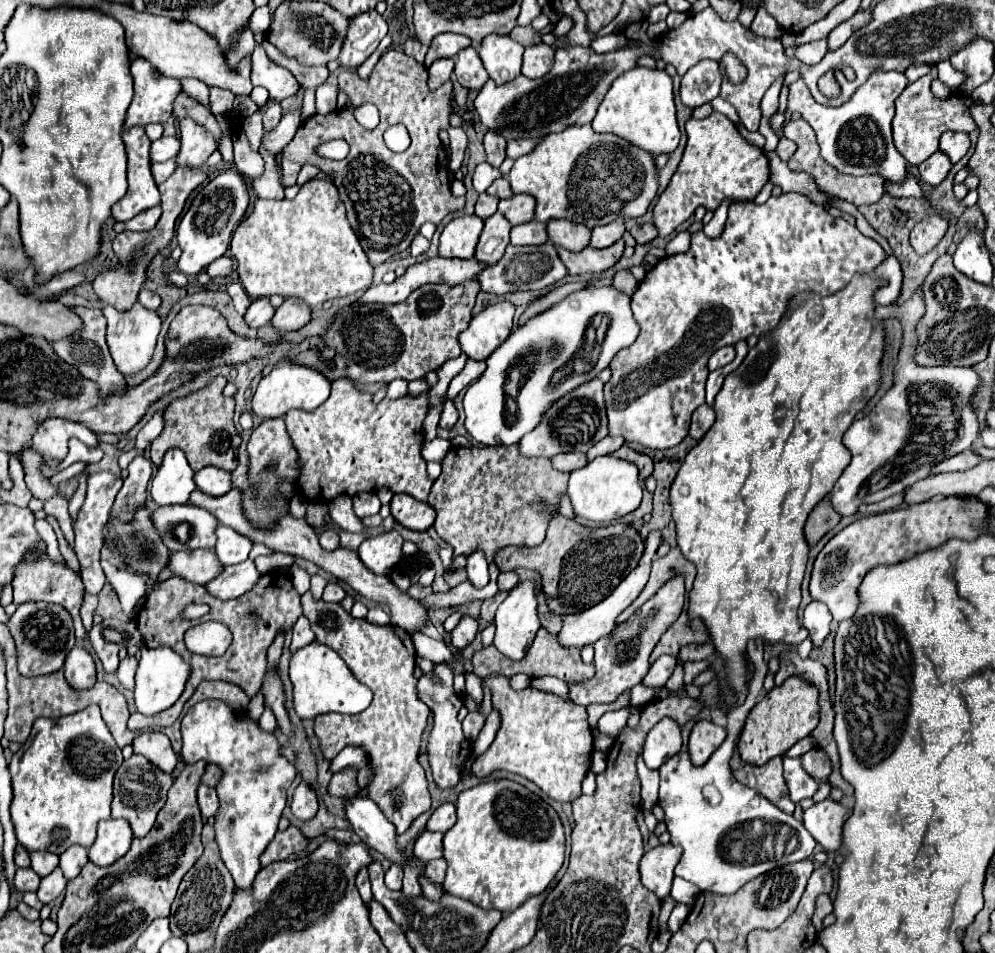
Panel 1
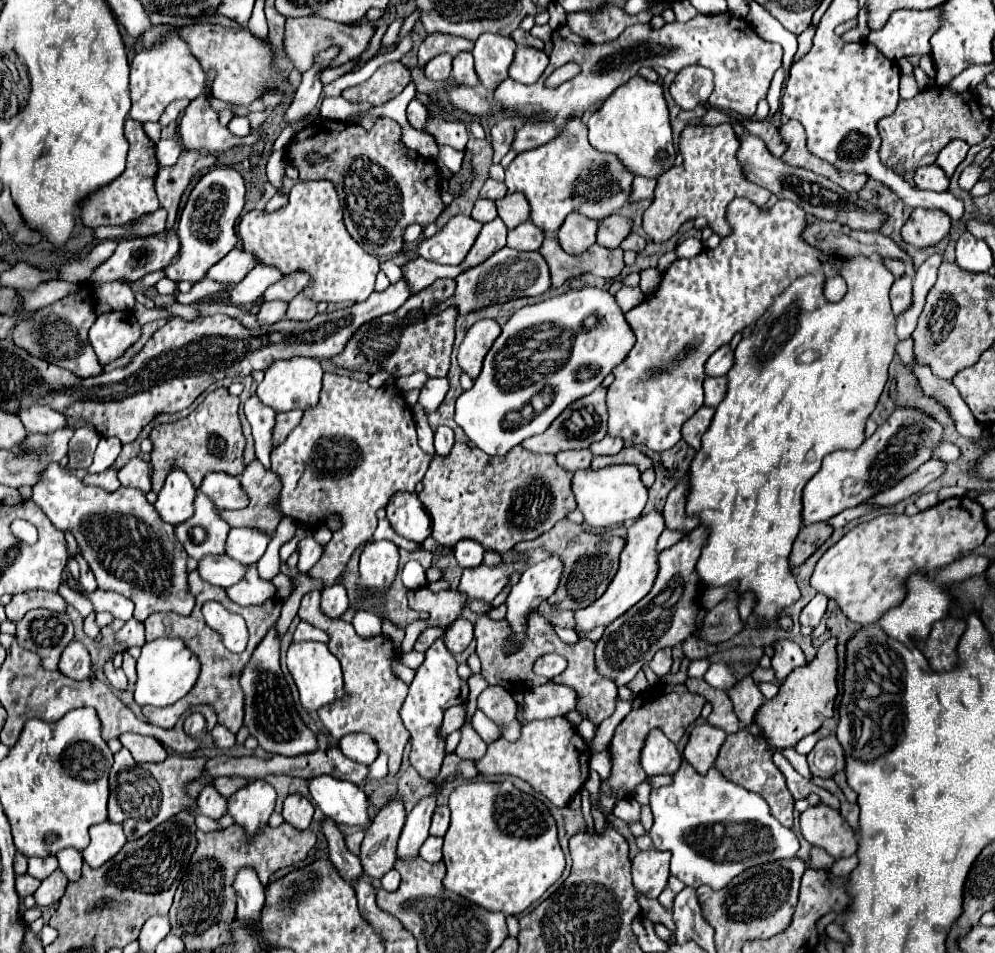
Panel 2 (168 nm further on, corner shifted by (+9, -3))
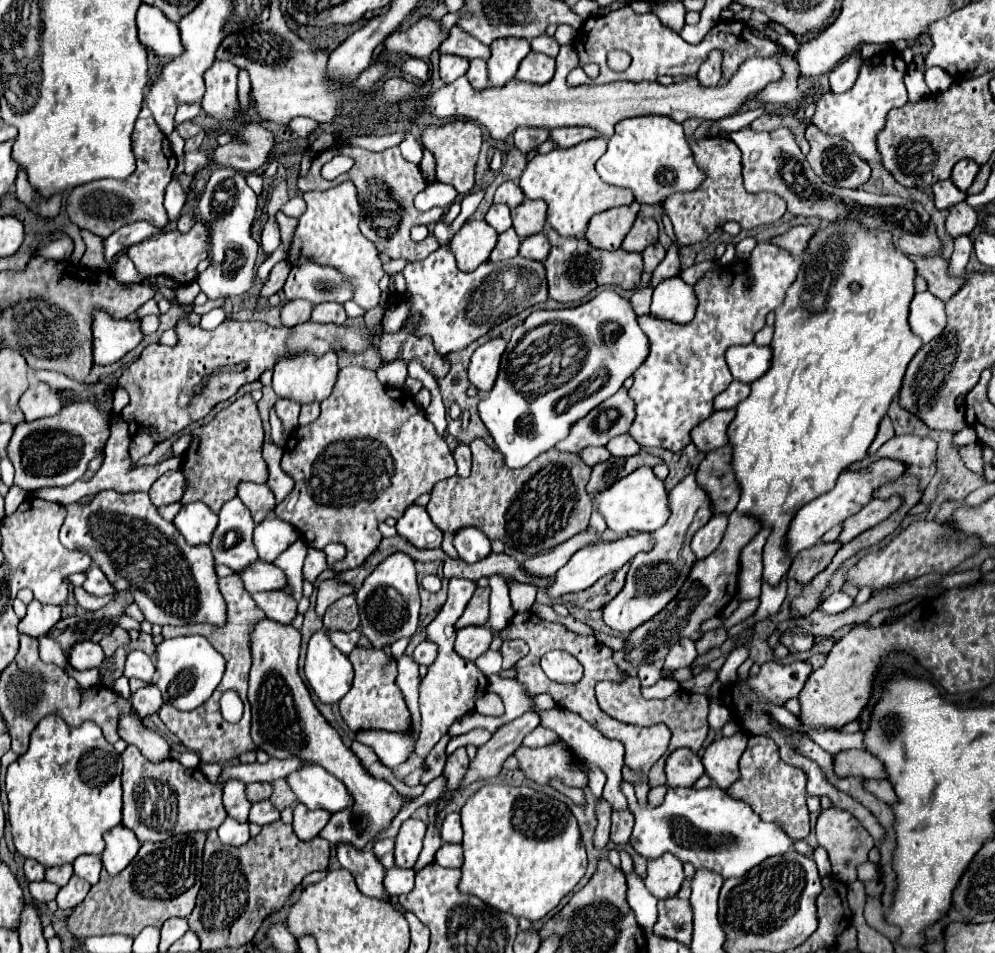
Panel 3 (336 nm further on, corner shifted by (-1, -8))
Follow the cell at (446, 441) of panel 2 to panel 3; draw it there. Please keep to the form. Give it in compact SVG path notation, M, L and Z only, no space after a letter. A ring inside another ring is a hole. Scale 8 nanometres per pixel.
M458 444L456 452L454 452L454 460L456 460L456 466L458 466L458 476L466 478L470 474L470 468L472 468L470 448L466 444Z

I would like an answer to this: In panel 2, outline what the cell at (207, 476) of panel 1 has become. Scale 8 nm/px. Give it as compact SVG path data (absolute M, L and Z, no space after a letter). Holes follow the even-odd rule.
M208 473L200 489L218 509L242 509L248 505L248 497L240 487L240 479L226 473Z

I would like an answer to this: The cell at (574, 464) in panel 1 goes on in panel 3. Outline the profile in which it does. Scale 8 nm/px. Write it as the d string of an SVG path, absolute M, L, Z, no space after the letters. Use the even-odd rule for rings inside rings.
M588 446L588 448L584 448L584 450L580 452L580 456L582 456L582 460L584 460L588 466L594 466L594 464L598 464L598 462L608 460L608 458L610 458L610 452L608 452L606 448Z

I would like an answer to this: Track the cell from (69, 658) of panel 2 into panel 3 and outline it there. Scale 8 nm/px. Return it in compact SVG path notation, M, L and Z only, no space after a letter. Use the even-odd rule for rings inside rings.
M84 640L78 642L70 648L68 652L68 662L72 664L72 668L76 670L90 670L90 668L98 668L104 660L104 652L100 648L100 644Z

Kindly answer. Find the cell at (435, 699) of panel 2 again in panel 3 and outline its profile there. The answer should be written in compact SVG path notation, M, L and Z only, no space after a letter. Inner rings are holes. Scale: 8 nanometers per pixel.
M452 578L448 586L448 600L442 606L440 614L432 620L432 624L426 628L426 640L434 642L438 646L438 658L428 666L428 674L420 682L420 714L422 714L422 724L420 724L420 736L416 742L416 754L426 758L428 752L438 744L438 740L448 732L454 720L460 716L468 714L474 710L474 702L480 694L486 692L488 680L486 676L478 670L474 662L468 662L460 658L454 652L454 638L456 638L456 620L462 616L468 600L472 598L476 590L476 582L464 580L464 578Z

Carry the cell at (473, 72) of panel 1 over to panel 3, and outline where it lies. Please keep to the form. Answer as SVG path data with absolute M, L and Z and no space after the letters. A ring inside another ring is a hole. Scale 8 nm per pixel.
M470 60L470 68L466 72L466 78L470 80L472 88L480 90L480 88L486 88L490 82L488 82L488 72L486 72L486 60Z

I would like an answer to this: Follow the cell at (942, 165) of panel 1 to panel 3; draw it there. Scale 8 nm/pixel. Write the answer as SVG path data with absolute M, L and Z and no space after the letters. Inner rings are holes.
M950 180L934 184L932 190L934 190L934 204L938 210L948 210L966 200L966 194L960 192Z

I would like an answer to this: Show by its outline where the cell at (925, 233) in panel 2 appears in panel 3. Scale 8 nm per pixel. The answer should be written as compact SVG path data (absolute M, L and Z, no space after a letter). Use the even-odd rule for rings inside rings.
M960 202L950 210L950 216L946 220L946 230L952 238L956 238L960 234L970 234L976 222L978 222L978 212L966 202Z

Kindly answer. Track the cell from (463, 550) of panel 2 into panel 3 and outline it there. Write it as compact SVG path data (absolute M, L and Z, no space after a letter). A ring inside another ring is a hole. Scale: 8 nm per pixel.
M460 528L454 534L452 544L454 544L458 556L468 564L474 564L490 554L490 540L478 528Z

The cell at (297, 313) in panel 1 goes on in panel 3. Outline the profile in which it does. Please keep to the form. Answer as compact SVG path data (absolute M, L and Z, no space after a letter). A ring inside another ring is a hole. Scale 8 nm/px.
M324 302L324 304L318 304L314 306L314 312L312 312L312 320L314 322L320 322L320 324L338 324L342 326L348 316L346 316L346 310L342 304L336 304L336 302Z

